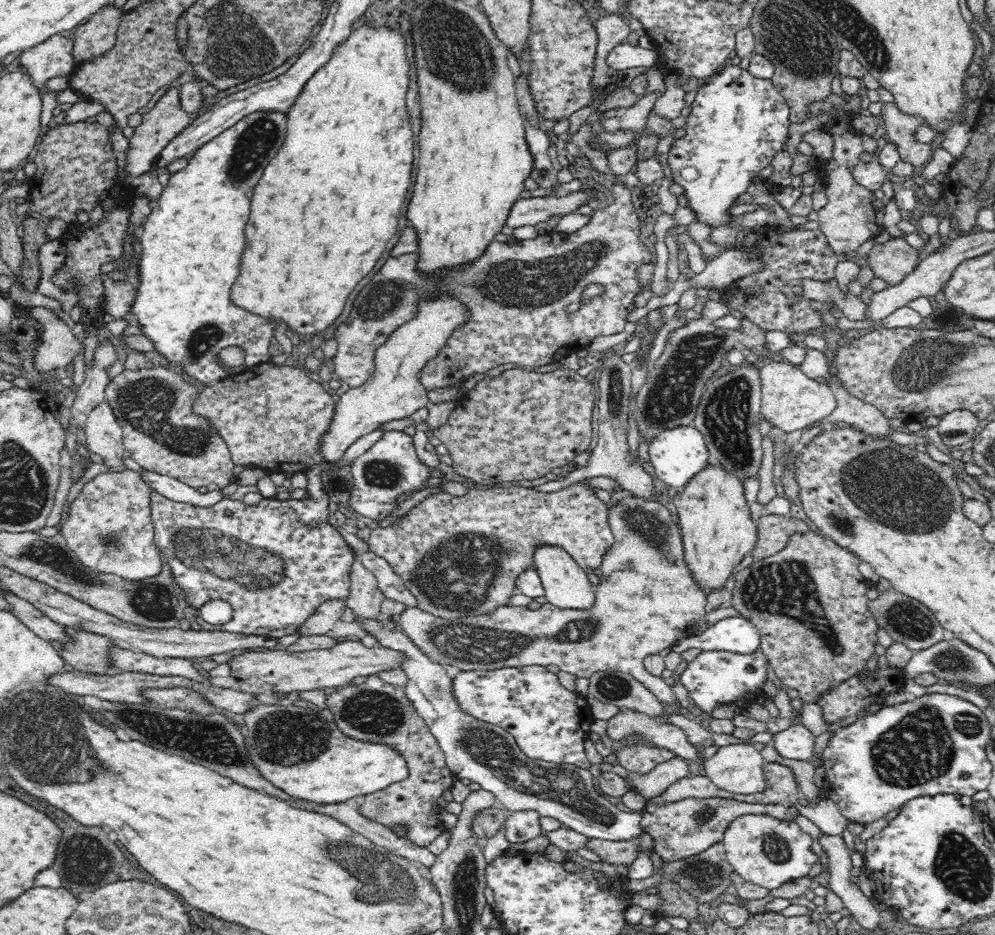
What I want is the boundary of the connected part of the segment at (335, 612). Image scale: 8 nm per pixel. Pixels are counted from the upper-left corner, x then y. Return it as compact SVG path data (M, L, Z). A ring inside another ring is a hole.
M334 599L322 602L316 610L298 626L300 636L326 635L340 619L346 605L344 599Z

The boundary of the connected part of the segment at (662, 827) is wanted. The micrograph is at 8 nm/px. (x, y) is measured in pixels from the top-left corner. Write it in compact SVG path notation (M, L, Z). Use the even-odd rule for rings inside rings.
M683 798L678 802L646 805L641 813L640 825L652 837L652 849L664 862L679 861L703 853L712 845L721 844L723 835L735 818L747 814L768 815L792 822L793 815L784 804L752 804L732 798Z

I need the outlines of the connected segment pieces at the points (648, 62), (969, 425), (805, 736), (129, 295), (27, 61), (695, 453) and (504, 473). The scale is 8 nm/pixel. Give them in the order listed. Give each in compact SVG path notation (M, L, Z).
M619 44L606 54L604 60L615 73L624 68L652 67L656 65L656 50L645 50L640 46L630 44Z
M958 409L944 414L937 425L943 444L946 447L956 447L973 440L979 420L970 409Z
M790 726L773 735L770 745L784 758L804 761L812 757L815 737L804 726Z
M104 278L104 305L105 313L110 313L117 319L130 313L130 307L136 295L136 288L128 278L118 281Z
M60 33L17 55L40 91L44 90L43 82L54 76L68 77L75 66L73 39Z
M690 425L667 428L654 437L649 444L651 465L656 476L674 488L684 488L700 471L709 464L709 450L703 434Z
M520 366L502 372L495 379L482 379L475 384L472 390L466 393L464 400L457 400L456 408L449 419L439 427L431 428L431 436L436 436L442 442L442 450L448 452L454 460L455 471L460 475L478 484L496 484L497 482L512 482L513 480L532 480L542 476L551 476L556 468L566 466L581 452L588 451L592 444L592 412L596 410L597 388L585 376L580 376L576 371L570 369L555 369L546 373L539 373Z

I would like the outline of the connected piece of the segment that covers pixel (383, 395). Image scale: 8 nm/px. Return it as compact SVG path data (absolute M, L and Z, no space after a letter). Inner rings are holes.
M444 297L420 301L416 316L395 330L388 337L388 342L376 350L372 376L362 386L349 388L335 403L330 426L318 440L320 457L324 457L324 461L335 462L342 458L351 444L374 432L382 422L408 418L428 406L428 391L418 381L418 372L424 368L426 361L440 353L452 330L466 322L466 318L466 307L456 299Z

